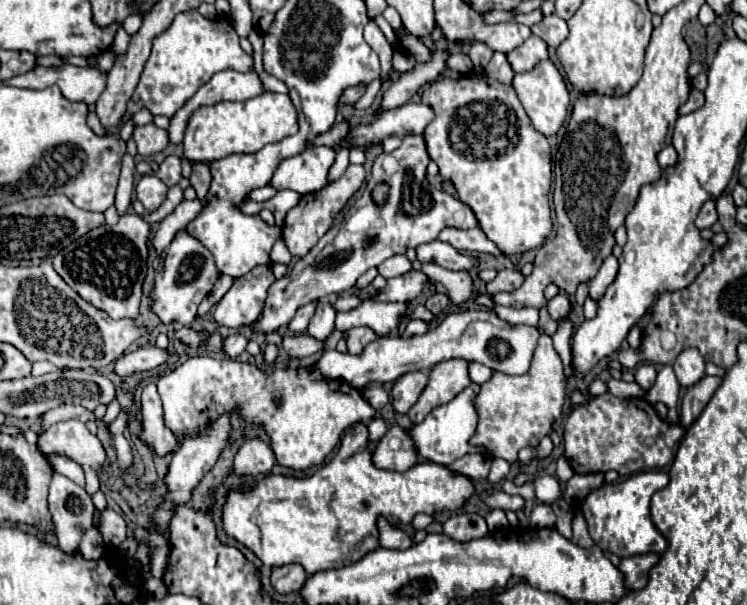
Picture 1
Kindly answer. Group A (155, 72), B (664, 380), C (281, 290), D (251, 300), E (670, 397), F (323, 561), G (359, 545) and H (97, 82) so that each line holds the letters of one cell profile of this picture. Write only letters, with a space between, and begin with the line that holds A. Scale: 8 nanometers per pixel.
A
B E
C
D
F G
H

